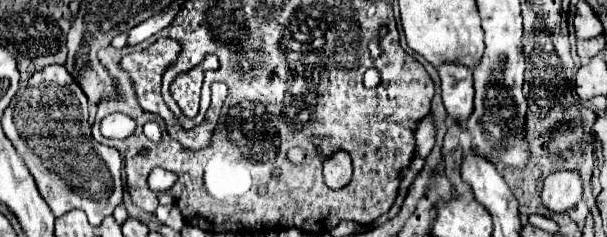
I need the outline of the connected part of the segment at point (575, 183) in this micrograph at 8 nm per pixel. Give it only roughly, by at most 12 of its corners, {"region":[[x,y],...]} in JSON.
{"region":[[573,171],[545,179],[541,201],[551,213],[567,213],[581,199]]}

